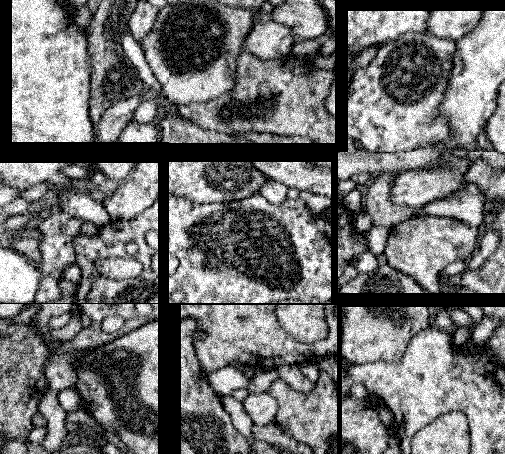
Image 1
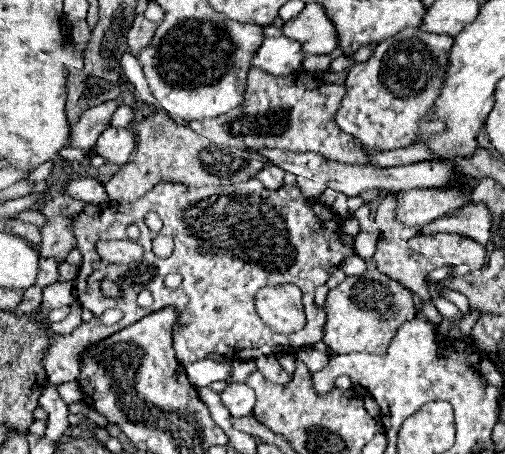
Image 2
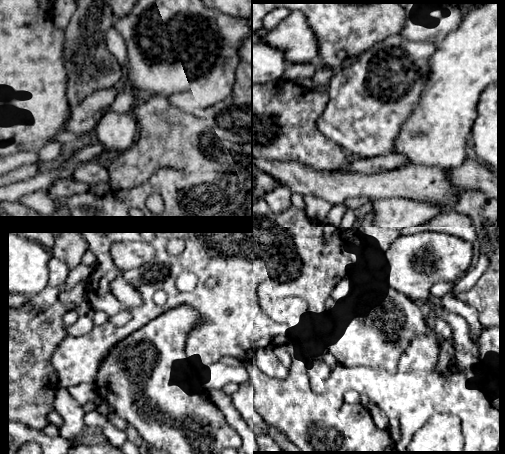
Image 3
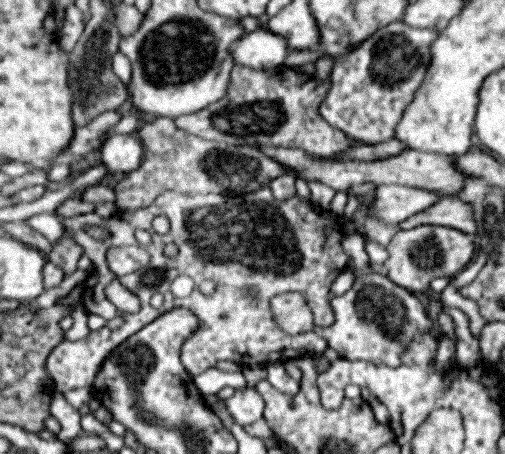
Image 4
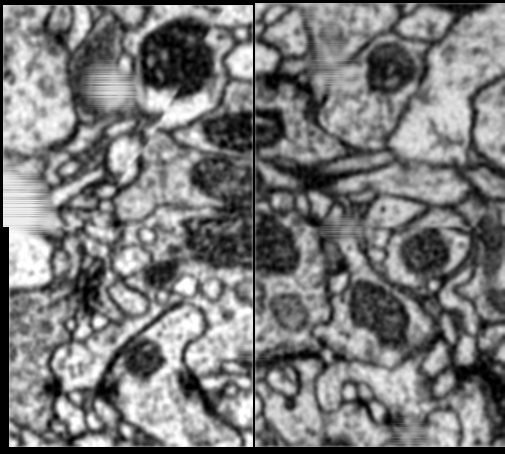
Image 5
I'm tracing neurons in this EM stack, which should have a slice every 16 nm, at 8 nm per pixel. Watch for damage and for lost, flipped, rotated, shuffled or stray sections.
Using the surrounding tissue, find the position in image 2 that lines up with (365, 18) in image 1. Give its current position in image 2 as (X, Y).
(364, 14)

